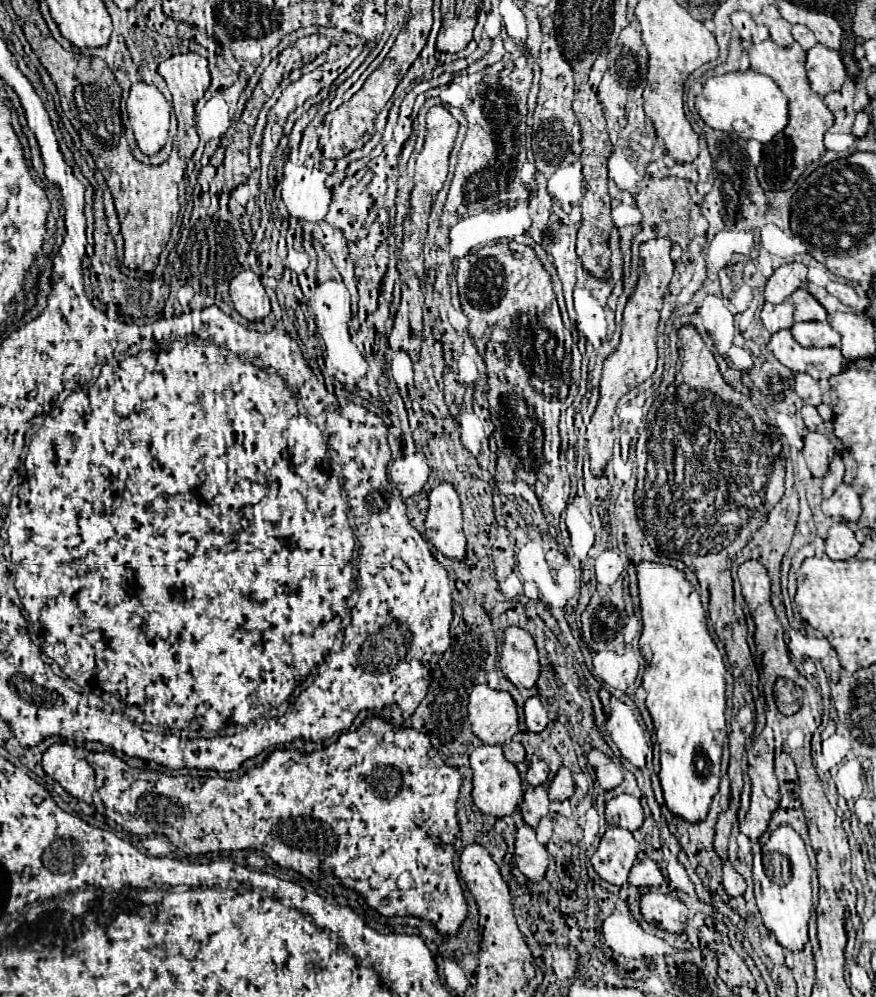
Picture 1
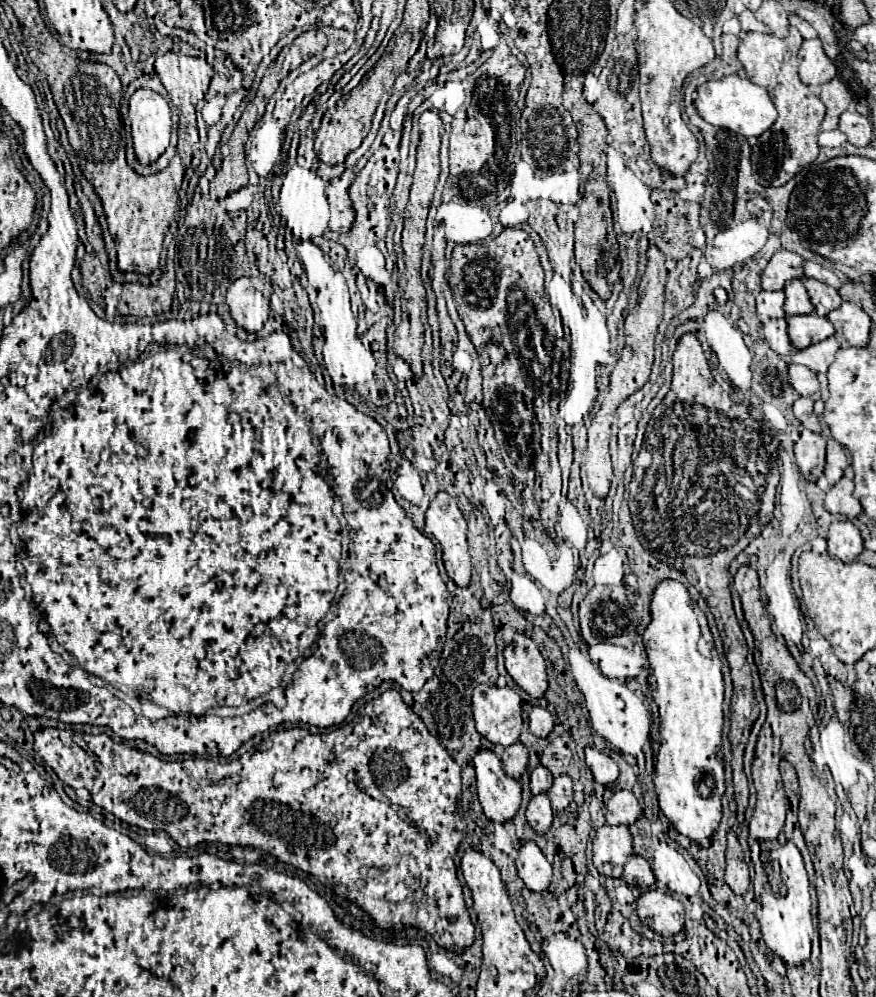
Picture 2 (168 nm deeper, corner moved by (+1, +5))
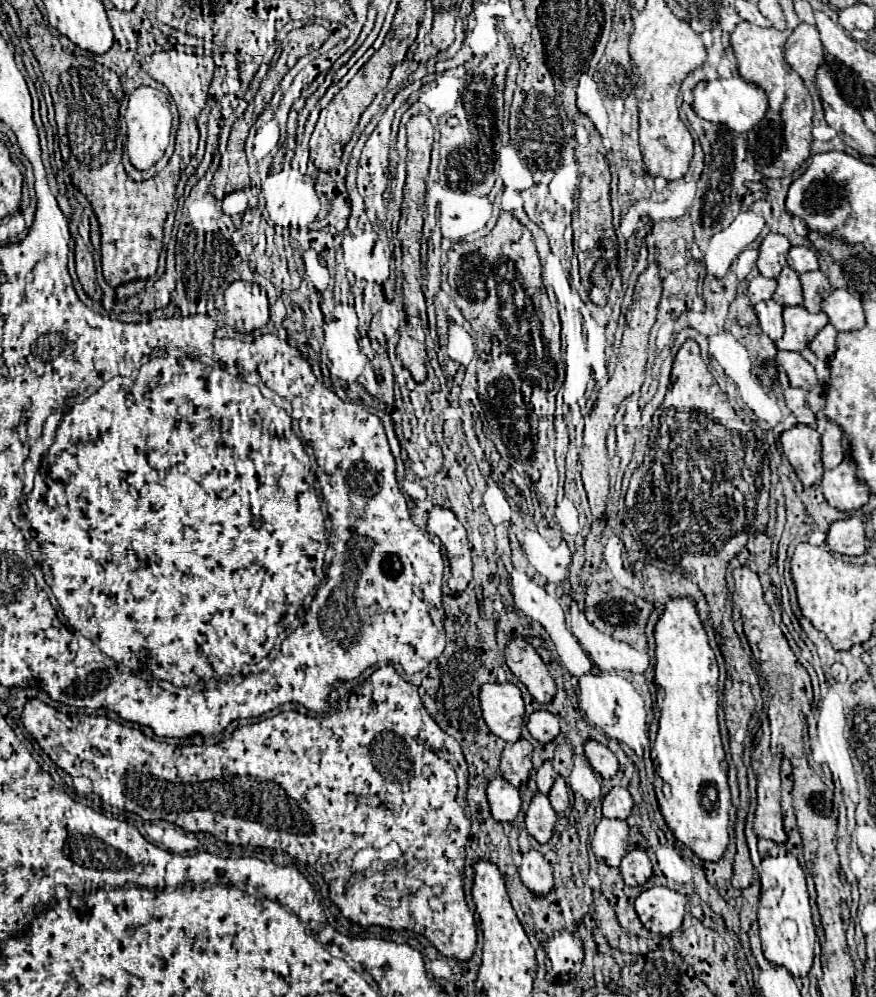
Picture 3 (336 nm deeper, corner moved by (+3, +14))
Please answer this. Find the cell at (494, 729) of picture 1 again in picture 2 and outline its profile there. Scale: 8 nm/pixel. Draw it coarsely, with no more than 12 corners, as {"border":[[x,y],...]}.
{"border":[[480,684],[472,694],[476,730],[510,746],[522,732],[512,688]]}

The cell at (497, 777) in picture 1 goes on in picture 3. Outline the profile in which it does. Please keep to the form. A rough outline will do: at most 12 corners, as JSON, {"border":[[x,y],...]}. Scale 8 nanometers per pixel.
{"border":[[498,775],[486,795],[496,821],[514,821],[520,793]]}

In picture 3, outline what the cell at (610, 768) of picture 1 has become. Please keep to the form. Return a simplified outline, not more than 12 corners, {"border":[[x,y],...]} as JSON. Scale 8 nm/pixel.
{"border":[[588,741],[586,757],[604,779],[616,775],[618,759],[606,745]]}

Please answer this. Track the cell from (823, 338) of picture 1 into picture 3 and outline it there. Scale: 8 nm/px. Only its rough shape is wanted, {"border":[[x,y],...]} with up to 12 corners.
{"border":[[784,307],[776,347],[802,351],[826,323],[824,311]]}

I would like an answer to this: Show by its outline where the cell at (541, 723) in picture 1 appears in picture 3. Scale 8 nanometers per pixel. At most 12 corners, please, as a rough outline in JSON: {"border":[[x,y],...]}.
{"border":[[546,709],[528,719],[530,735],[548,743],[558,733],[558,719]]}

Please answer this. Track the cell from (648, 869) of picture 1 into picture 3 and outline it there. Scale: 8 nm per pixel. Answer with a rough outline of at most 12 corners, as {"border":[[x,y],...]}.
{"border":[[644,849],[628,851],[620,863],[624,883],[644,885],[652,863]]}

